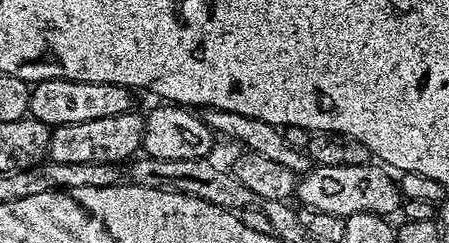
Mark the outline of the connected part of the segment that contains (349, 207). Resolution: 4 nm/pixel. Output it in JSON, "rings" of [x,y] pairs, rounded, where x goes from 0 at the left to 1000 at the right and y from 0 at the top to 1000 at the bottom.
{"rings":[[[842,671],[793,687],[699,679],[690,708],[666,741],[659,827],[666,848],[704,868],[731,868],[731,885],[751,893],[773,897],[804,877],[884,881],[895,856],[900,807],[889,778],[889,749],[866,720],[871,724]]]}

